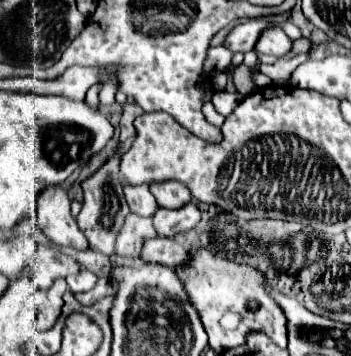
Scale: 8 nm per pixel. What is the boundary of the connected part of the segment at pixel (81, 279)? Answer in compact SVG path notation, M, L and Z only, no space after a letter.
M82 270L78 276L68 276L66 282L68 282L68 288L72 294L78 294L78 292L88 292L94 288L96 284L96 276L90 272L90 270Z

